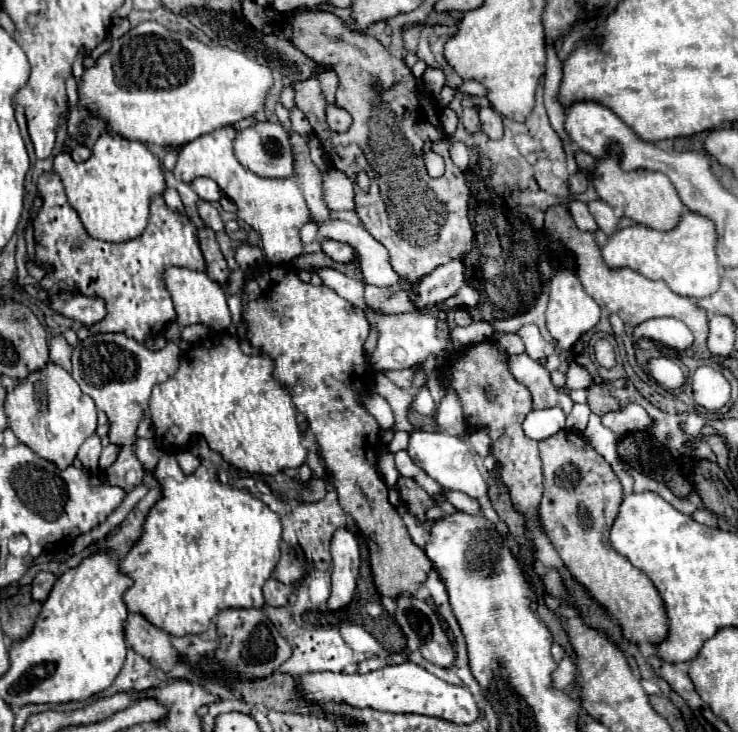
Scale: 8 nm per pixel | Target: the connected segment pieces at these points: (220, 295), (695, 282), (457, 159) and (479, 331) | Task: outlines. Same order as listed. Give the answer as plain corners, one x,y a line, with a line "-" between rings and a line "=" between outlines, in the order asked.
172,266
166,268
162,274
164,286
170,292
172,300
174,300
174,308
176,308
176,322
184,328
190,324
210,324
214,330
224,332
230,326
230,310
226,304
226,294
224,288
220,286
220,282
212,280
206,272
196,272
196,270
188,270
188,268
180,268
180,266
=
684,210
678,224
668,232
656,232
648,226
634,224
618,230
602,248
602,258
610,268
632,268
650,280
664,280
668,288
680,296
704,298
716,292
720,284
716,258
716,226
698,212
=
452,142
450,146
450,158
452,162
462,168
462,170
468,170
468,148
464,142
=
472,322
470,326
466,328
460,328
456,326
452,332
450,332
450,340
454,344
474,344
474,342
484,342
484,340
490,340
494,334
494,328
488,324
488,322

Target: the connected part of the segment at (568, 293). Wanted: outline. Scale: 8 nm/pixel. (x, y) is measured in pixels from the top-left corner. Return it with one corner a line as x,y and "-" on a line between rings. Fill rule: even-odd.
560,270
550,278
550,302
546,310
546,328
560,350
570,350
576,340
592,330
600,320
600,306
584,292
578,276
572,270

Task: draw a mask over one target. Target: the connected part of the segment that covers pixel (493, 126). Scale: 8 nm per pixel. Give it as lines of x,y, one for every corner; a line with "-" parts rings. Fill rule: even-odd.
480,108
480,128
488,138
502,138
502,116
492,108

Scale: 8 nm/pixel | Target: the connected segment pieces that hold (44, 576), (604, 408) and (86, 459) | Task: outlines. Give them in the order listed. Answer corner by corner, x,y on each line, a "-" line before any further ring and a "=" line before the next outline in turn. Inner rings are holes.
38,572
32,582
32,598
38,602
44,602
56,582
56,576
52,572
=
592,384
588,388
588,406
598,416
602,416
606,412
612,412
612,410
620,410
620,404
610,394
608,384
=
98,434
90,436
78,450
78,458
82,462
84,468
98,468
98,458
100,458
100,452
102,452
102,446
100,446
100,438

